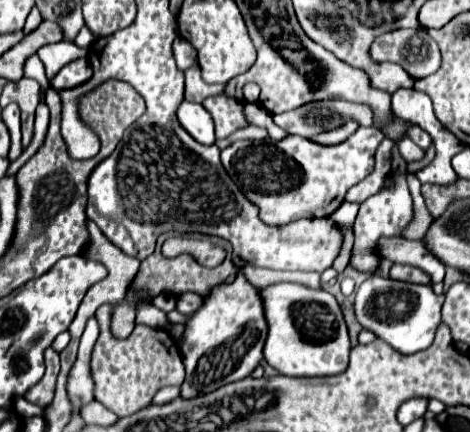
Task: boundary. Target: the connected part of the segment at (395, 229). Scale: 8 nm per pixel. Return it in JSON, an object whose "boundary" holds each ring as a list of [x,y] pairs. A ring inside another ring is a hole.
{"boundary":[[[395,177],[395,187],[393,189],[383,189],[381,193],[369,197],[367,201],[361,203],[361,209],[355,219],[355,245],[351,251],[351,261],[349,265],[359,271],[359,273],[369,273],[375,275],[383,257],[379,253],[379,239],[383,237],[401,237],[405,227],[413,221],[413,199],[407,189],[405,177]]]}

